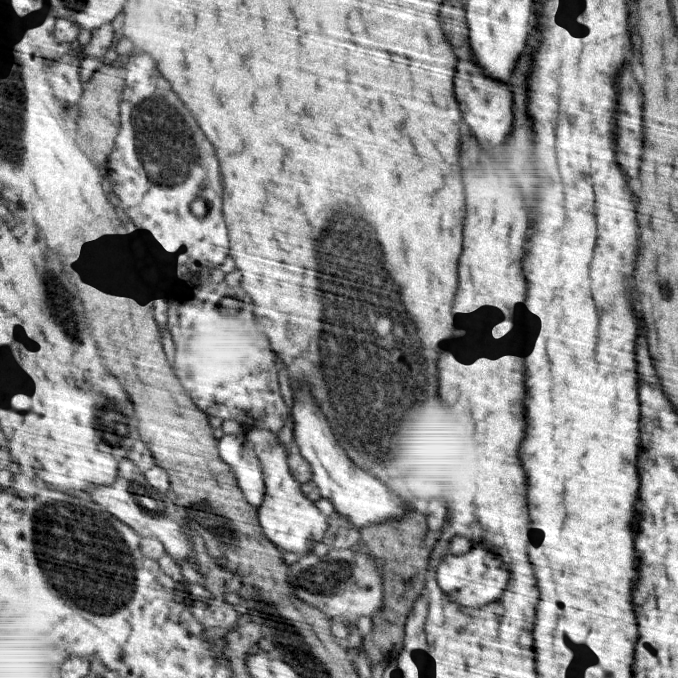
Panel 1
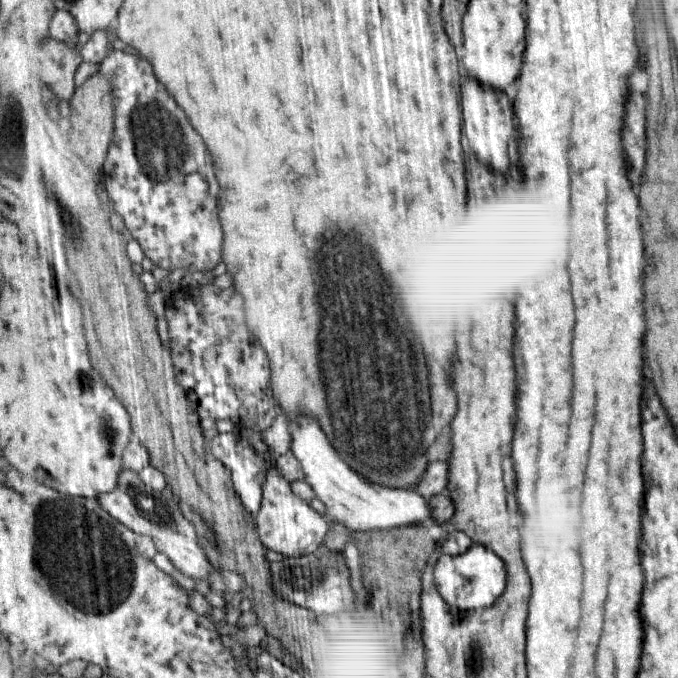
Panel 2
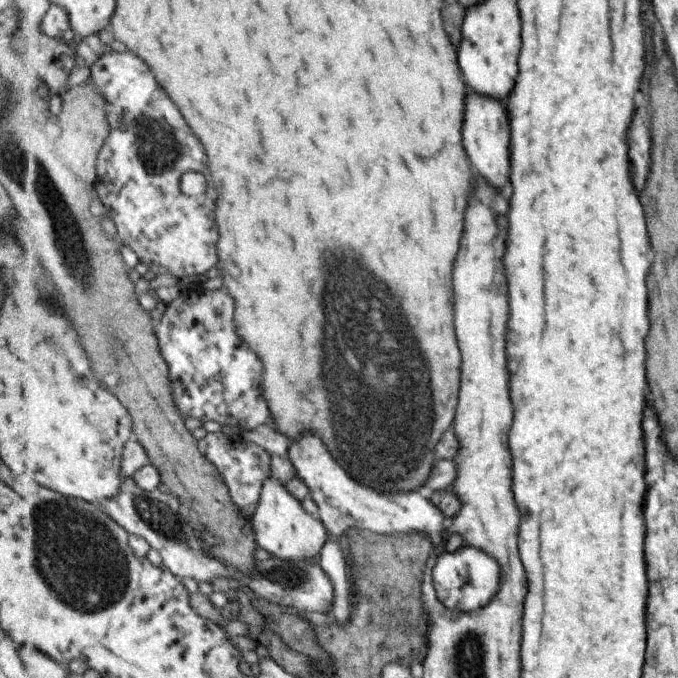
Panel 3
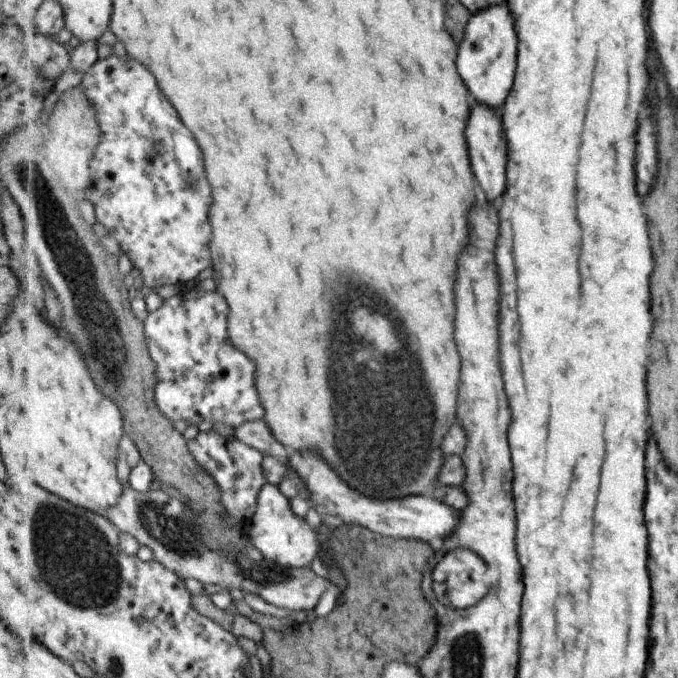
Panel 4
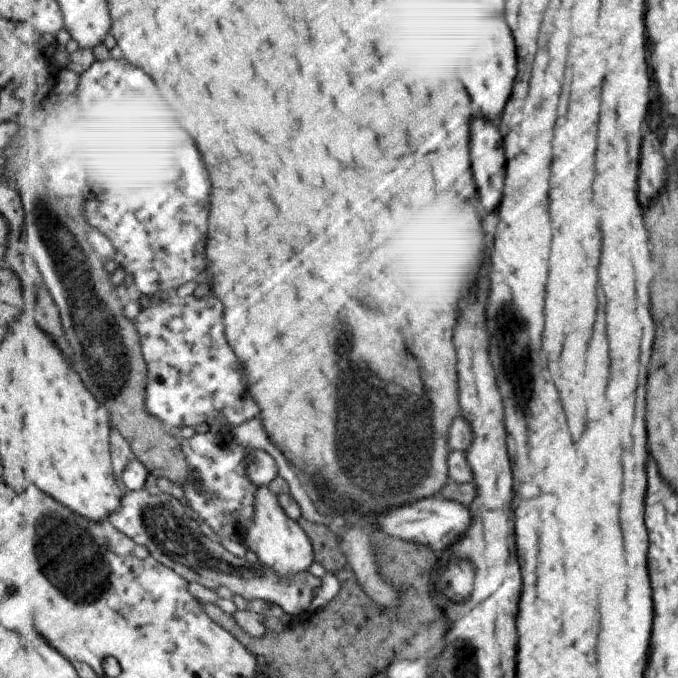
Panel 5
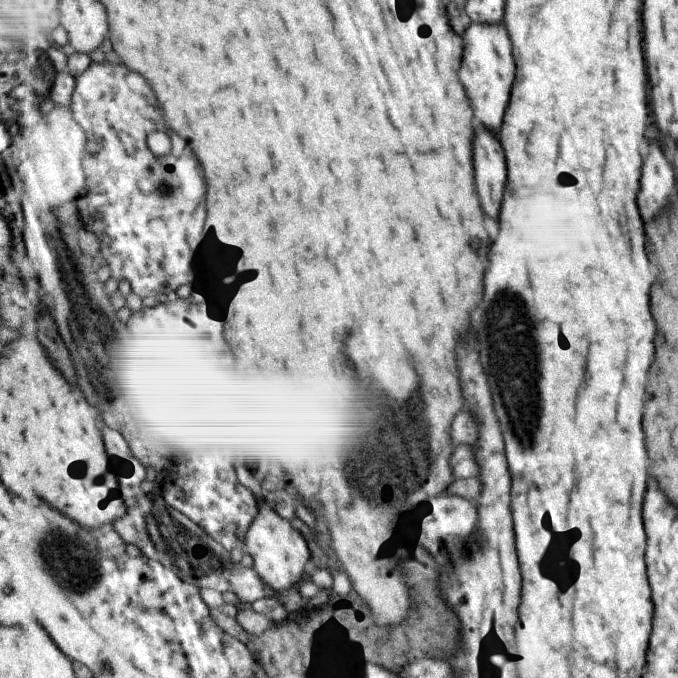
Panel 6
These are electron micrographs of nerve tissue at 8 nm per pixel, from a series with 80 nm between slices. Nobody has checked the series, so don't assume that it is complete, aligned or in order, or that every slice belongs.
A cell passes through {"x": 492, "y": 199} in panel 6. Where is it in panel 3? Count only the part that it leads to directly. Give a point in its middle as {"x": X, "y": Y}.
{"x": 487, "y": 133}

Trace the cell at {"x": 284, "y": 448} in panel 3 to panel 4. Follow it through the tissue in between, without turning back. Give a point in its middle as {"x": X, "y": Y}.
{"x": 257, "y": 434}

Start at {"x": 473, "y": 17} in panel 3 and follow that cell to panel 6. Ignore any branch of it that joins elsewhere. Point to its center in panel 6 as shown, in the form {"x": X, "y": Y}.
{"x": 489, "y": 73}

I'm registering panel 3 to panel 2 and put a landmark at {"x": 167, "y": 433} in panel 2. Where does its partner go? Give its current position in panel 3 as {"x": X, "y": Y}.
{"x": 167, "y": 433}

